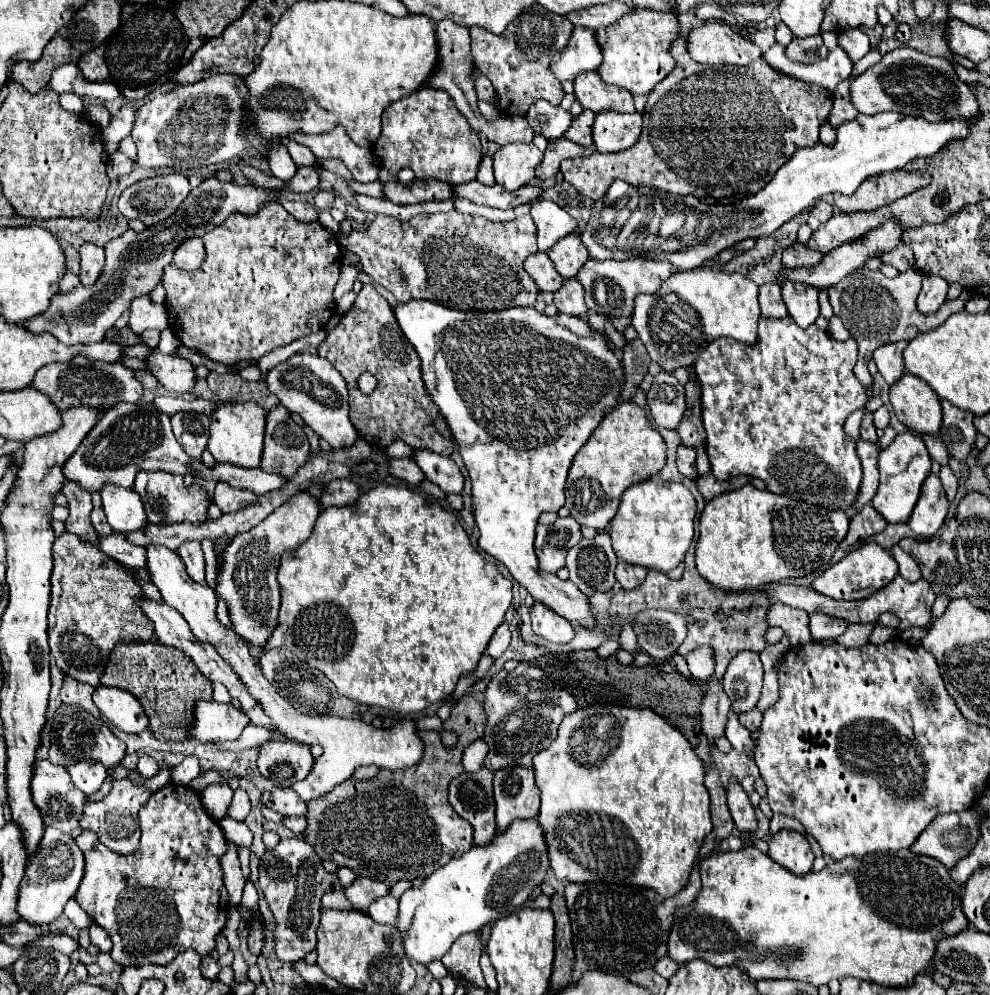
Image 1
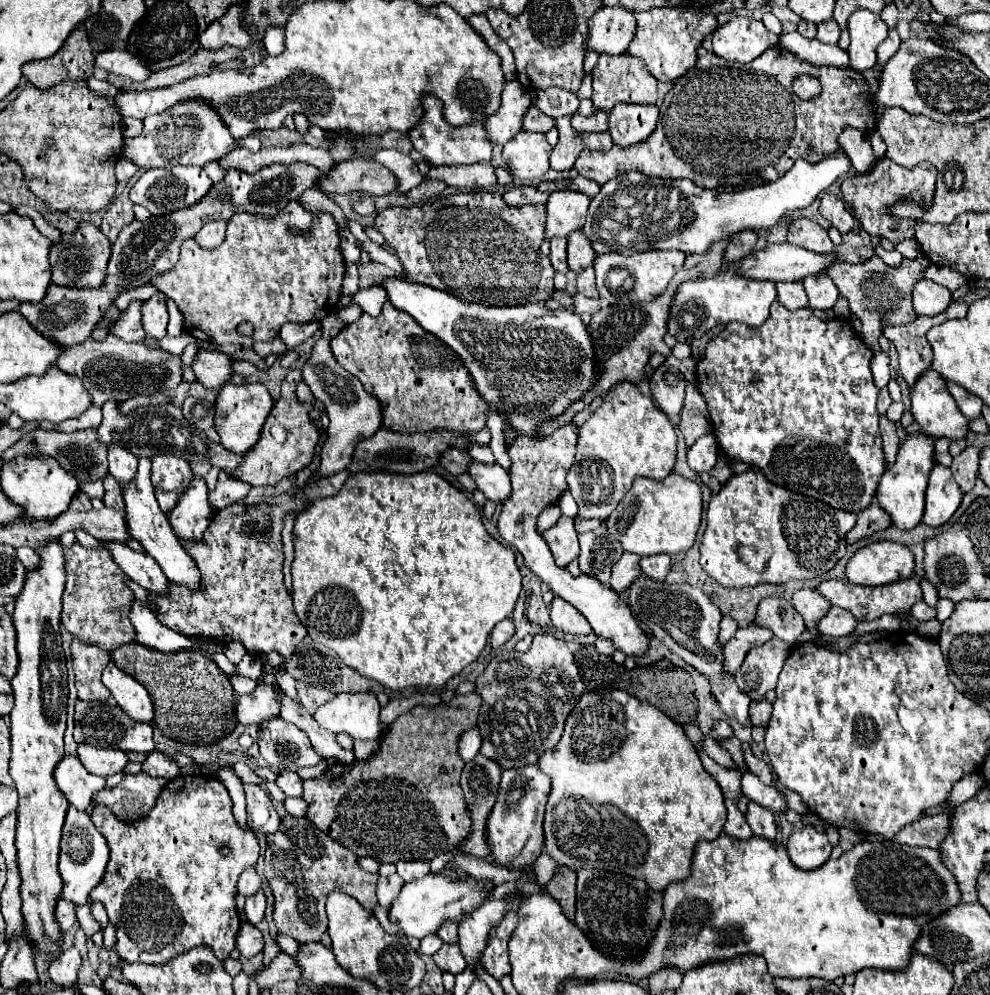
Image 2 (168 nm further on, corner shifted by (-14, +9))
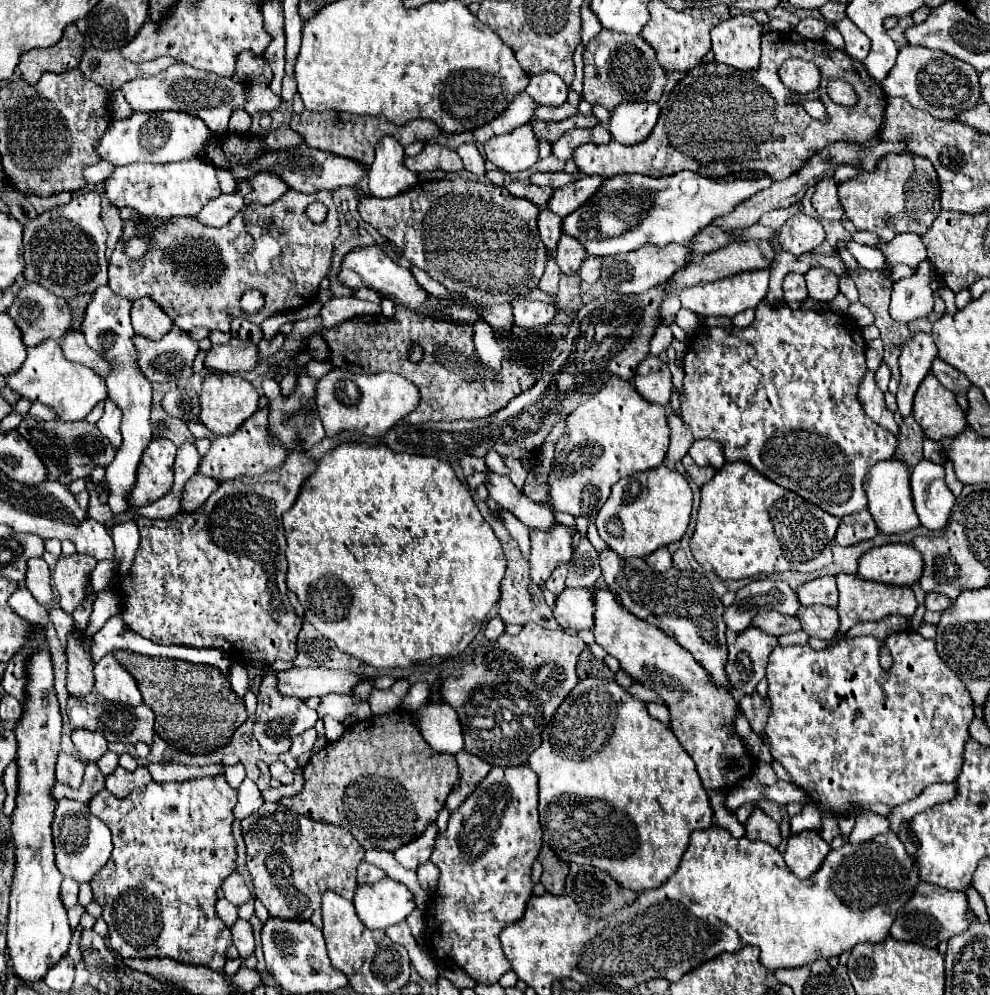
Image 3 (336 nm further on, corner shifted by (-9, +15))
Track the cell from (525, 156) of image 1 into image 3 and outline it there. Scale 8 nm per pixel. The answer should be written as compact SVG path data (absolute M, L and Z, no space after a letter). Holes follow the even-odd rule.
M530 123L520 125L512 133L492 137L486 145L486 157L506 173L526 171L538 163L538 139Z

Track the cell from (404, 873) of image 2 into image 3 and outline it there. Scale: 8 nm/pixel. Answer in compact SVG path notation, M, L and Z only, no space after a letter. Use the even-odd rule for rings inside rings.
M430 823L430 827L428 827L418 839L414 839L412 843L404 845L402 849L398 849L398 851L394 853L396 861L398 861L402 867L406 867L406 869L416 871L422 863L426 863L426 861L430 859L430 853L434 851L436 835L438 835L436 823Z

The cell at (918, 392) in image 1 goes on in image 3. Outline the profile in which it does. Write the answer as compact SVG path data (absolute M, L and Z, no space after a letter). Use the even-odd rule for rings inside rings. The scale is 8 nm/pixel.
M928 373L924 377L924 381L920 383L916 397L914 397L912 415L918 421L918 425L924 429L924 435L934 441L940 441L944 437L956 437L958 433L962 433L966 429L966 415L958 407L956 395L952 391L948 391L946 387L942 387L940 381L934 377L934 373Z

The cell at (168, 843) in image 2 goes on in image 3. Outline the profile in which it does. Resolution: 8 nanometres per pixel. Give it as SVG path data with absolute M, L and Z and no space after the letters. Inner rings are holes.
M222 775L188 779L182 783L150 783L126 799L100 791L88 803L90 811L112 831L114 851L110 861L90 881L94 901L104 907L108 943L122 957L170 957L180 963L204 965L222 973L226 949L232 943L228 925L216 913L216 891L236 871L236 841L232 835L236 791Z

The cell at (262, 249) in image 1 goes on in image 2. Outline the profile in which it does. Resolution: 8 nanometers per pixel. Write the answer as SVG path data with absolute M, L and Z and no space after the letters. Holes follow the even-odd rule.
M291 201L275 217L235 213L229 219L227 237L221 243L221 247L207 251L207 249L199 249L199 243L195 239L187 239L181 245L181 255L177 265L171 271L157 275L149 283L177 303L185 319L185 331L195 339L215 343L215 345L237 343L237 341L241 343L243 339L243 345L251 347L255 341L275 339L283 323L321 321L323 317L333 313L341 295L343 275L345 275L345 261L339 249L337 223L333 215L327 211L311 213L299 201ZM289 227L309 231L309 235L307 237L303 237L301 233L291 235L287 231ZM241 323L253 325L251 337L237 335L237 325Z

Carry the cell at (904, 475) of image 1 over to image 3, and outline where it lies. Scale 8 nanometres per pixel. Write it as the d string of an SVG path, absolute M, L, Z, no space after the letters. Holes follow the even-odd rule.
M892 457L890 461L876 463L870 473L866 475L866 495L868 495L868 511L872 513L878 529L882 533L904 533L920 525L918 515L912 505L912 493L910 493L910 469L902 459Z

